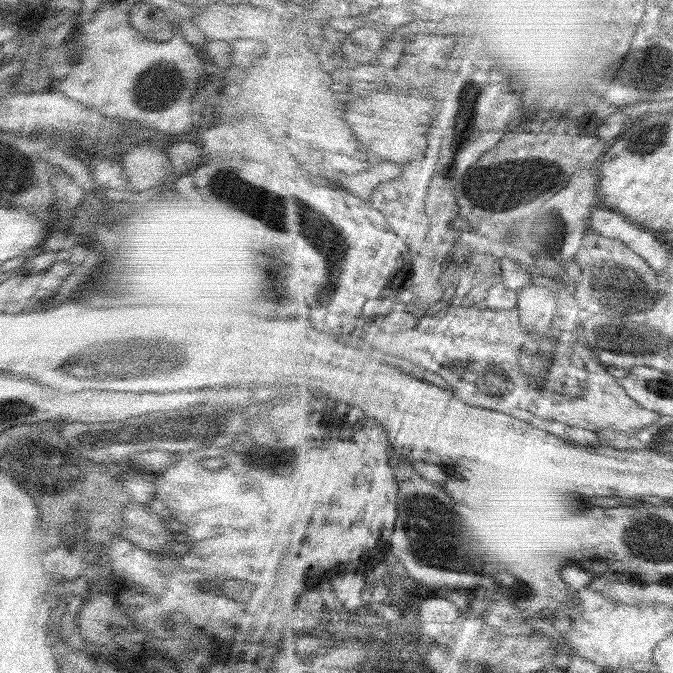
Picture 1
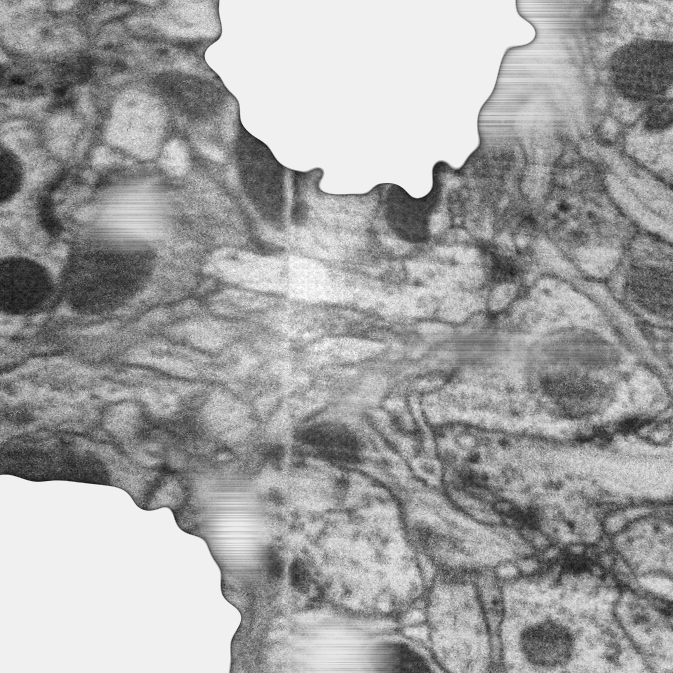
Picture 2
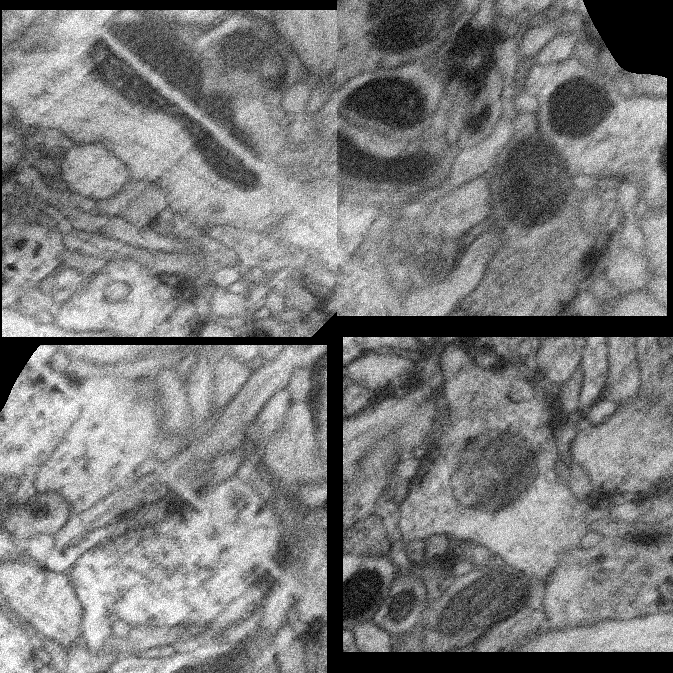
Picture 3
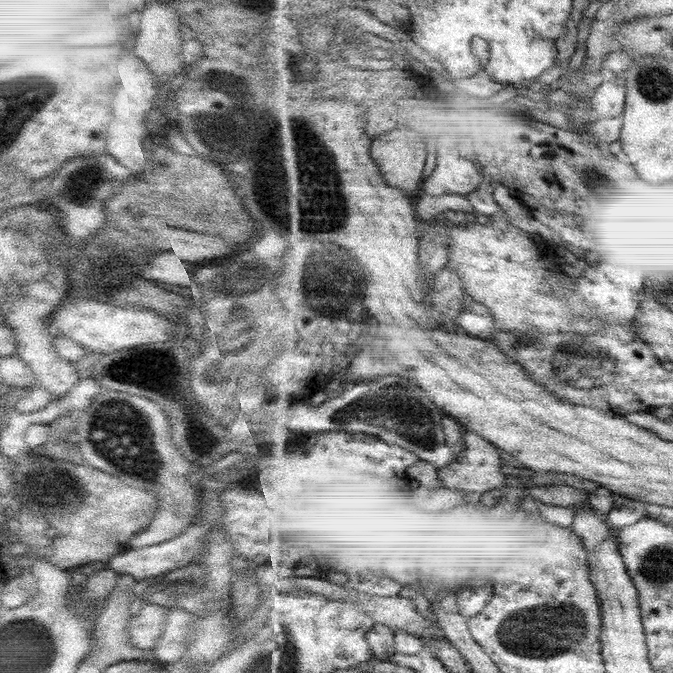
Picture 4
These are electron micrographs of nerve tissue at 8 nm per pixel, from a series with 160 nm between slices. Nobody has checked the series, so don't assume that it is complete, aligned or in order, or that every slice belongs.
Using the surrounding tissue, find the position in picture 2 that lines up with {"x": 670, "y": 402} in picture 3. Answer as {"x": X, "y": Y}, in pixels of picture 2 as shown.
{"x": 408, "y": 286}

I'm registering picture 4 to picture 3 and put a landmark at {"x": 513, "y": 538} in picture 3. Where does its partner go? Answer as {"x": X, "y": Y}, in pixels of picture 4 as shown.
{"x": 619, "y": 312}

